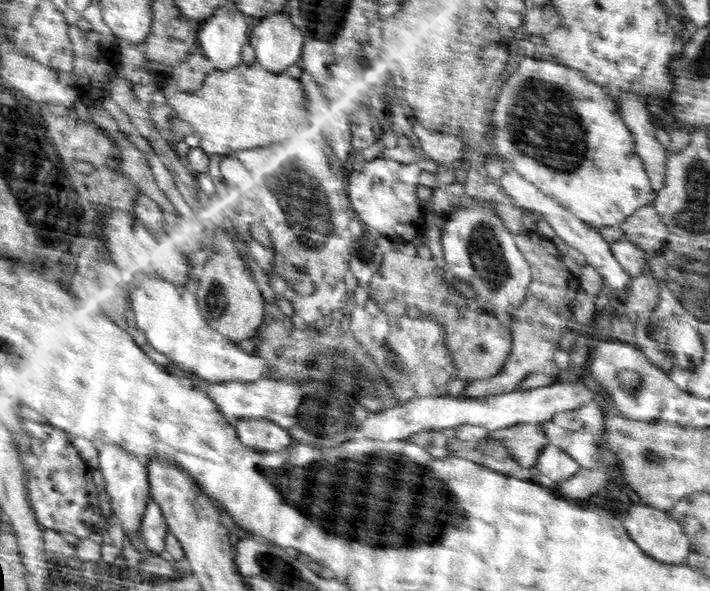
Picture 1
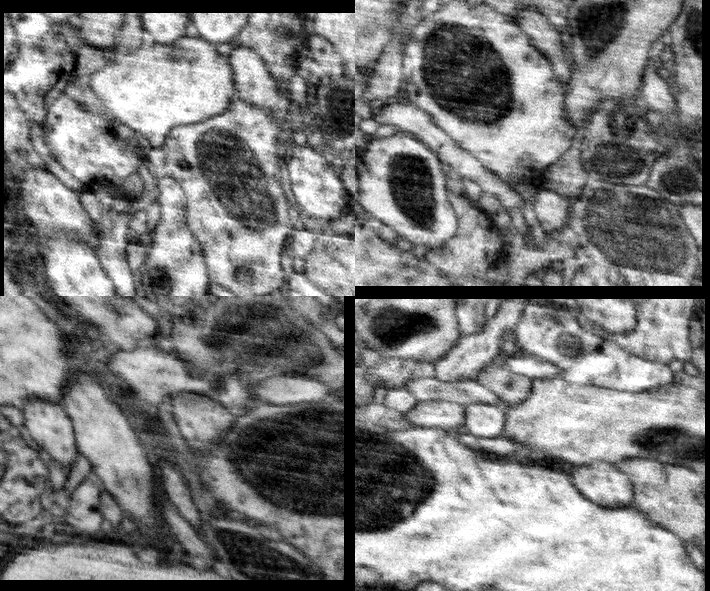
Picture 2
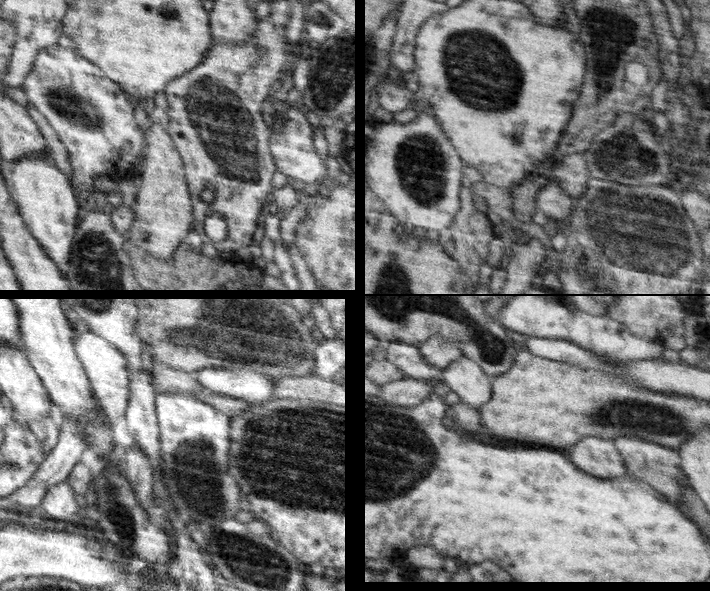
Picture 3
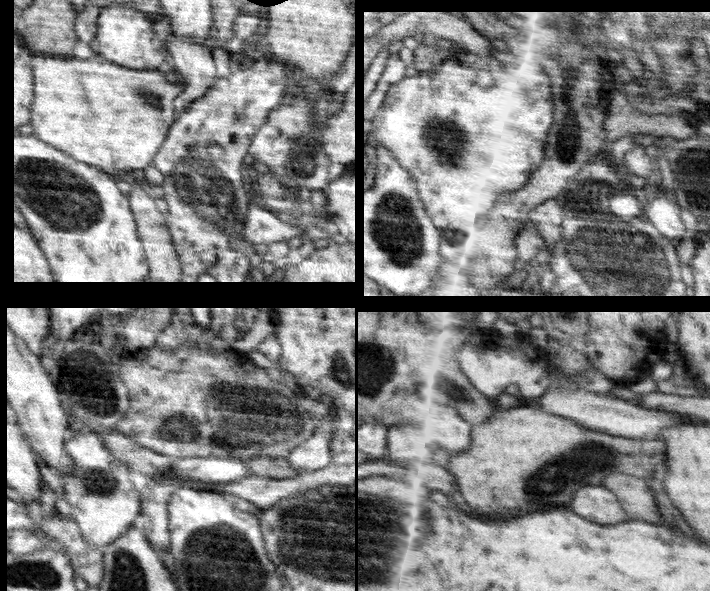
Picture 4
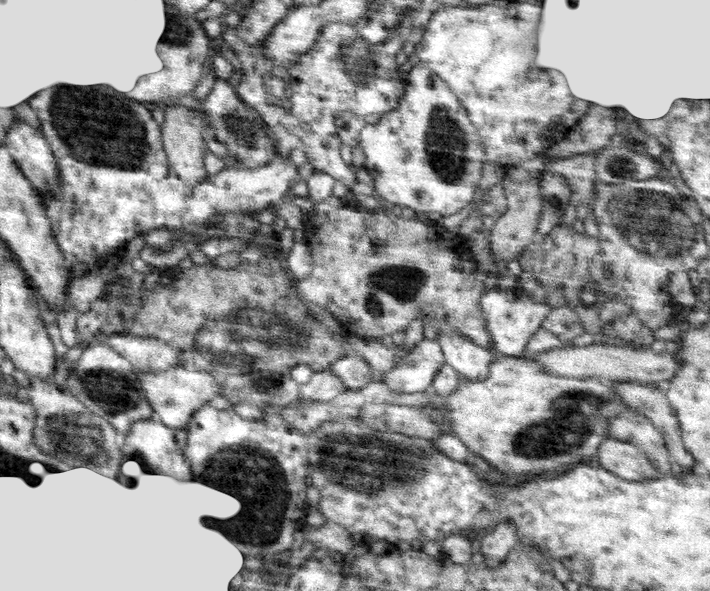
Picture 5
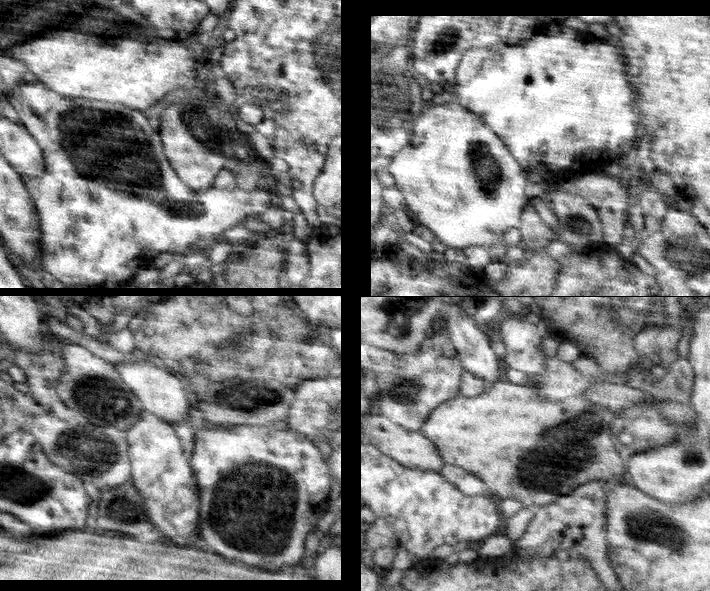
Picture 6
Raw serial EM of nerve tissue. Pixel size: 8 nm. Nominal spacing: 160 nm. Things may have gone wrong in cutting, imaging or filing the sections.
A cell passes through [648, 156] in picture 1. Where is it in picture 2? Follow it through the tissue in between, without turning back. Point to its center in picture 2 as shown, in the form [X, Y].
[530, 21]

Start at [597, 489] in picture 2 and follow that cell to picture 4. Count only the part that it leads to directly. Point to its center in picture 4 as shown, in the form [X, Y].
[596, 502]

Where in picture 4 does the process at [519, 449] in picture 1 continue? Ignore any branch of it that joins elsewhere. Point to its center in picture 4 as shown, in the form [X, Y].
[387, 487]

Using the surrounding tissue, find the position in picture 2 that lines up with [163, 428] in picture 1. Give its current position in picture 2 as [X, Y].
[99, 402]

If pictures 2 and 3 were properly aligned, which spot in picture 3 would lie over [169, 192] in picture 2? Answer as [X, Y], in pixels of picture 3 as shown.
[159, 149]

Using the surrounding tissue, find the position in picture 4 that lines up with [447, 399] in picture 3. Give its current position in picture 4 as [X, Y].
[441, 465]

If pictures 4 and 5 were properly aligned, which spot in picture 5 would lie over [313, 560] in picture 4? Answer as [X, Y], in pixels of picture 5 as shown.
[334, 484]

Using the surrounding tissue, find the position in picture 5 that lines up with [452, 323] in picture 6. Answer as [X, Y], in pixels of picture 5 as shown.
[424, 301]

